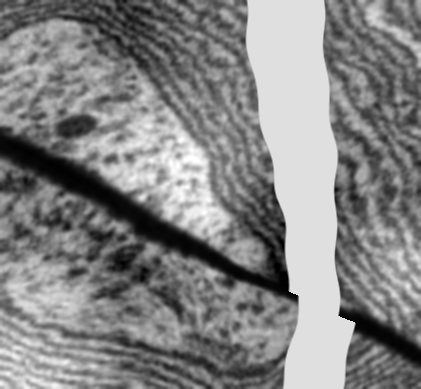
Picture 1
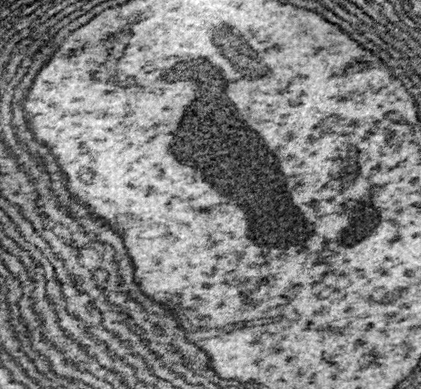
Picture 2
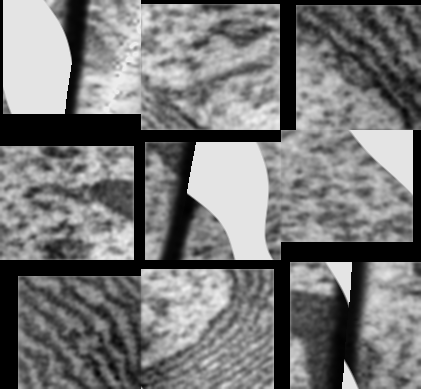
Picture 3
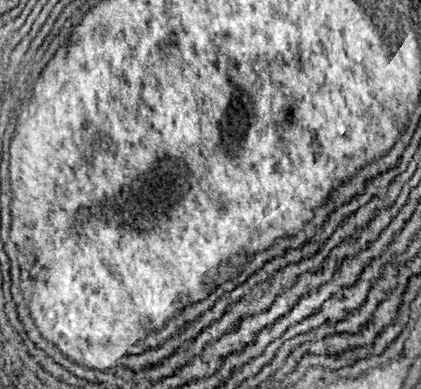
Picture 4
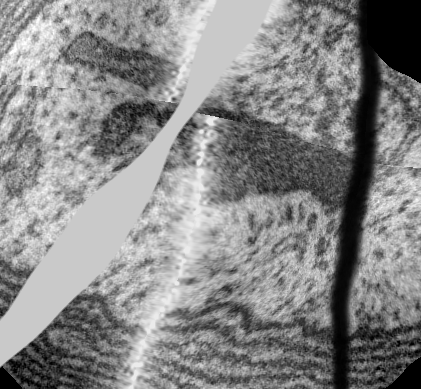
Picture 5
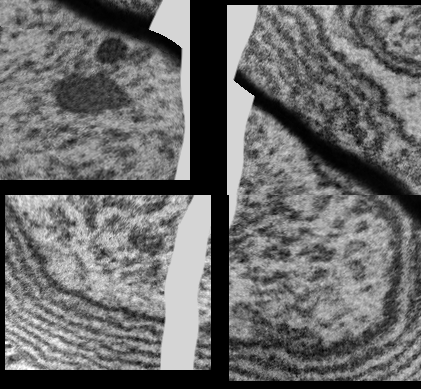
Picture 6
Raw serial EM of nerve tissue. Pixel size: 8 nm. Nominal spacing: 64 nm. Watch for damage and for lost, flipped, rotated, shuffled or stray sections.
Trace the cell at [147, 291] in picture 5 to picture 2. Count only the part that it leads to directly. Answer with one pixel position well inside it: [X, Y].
[261, 164]

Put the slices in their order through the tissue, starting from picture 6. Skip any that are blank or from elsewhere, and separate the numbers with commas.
6, 1, 4, 3, 2, 5

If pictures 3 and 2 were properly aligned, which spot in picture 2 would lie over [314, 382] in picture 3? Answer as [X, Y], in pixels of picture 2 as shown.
[273, 159]

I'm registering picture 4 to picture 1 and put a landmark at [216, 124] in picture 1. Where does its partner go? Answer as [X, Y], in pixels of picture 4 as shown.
[322, 221]

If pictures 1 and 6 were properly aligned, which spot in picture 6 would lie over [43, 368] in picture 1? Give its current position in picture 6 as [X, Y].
[110, 357]

